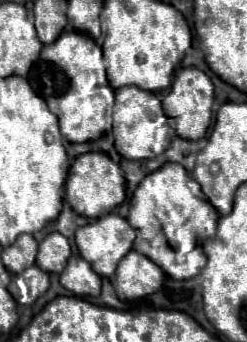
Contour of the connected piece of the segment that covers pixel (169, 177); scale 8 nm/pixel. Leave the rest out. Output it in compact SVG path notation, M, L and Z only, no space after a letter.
M175 162L163 164L139 182L129 202L127 216L127 222L137 234L133 248L161 266L173 280L189 280L205 268L207 256L203 244L215 236L217 220L219 212L207 202L201 186L181 164Z

